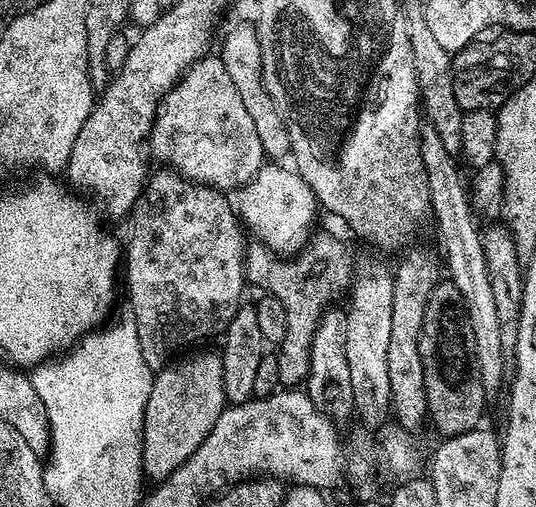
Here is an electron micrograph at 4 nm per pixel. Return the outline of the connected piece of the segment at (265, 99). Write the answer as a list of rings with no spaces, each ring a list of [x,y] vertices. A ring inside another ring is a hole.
[[[249,23],[231,29],[221,44],[219,57],[225,64],[228,74],[231,74],[231,79],[235,82],[235,87],[239,90],[239,95],[243,98],[247,111],[255,121],[255,126],[261,136],[264,155],[273,162],[284,161],[291,152],[289,129],[285,127],[285,121],[281,119],[281,111],[275,106],[271,94],[265,88],[265,80],[261,77],[261,51],[259,50],[256,27]]]

